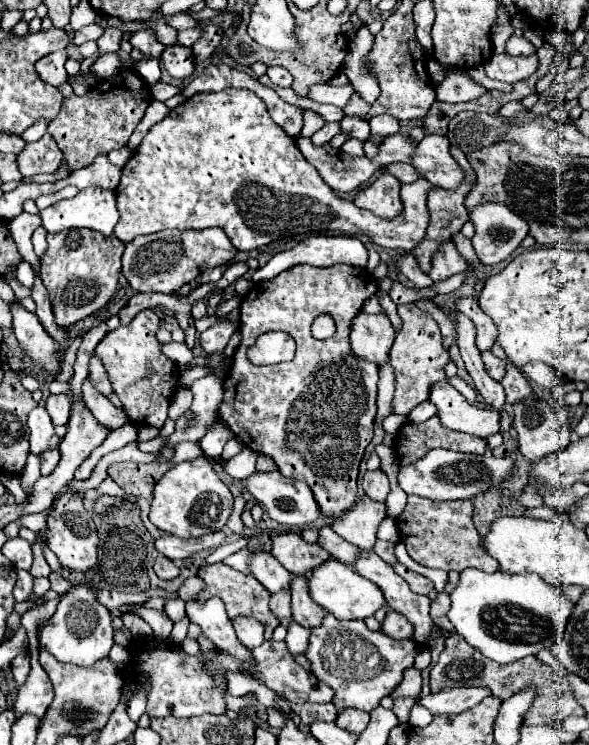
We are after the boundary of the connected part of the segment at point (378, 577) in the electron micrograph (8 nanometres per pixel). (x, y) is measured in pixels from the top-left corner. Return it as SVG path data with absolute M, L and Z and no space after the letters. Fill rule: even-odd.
M359 550L359 558L353 562L353 570L355 570L357 574L361 574L363 578L375 582L375 584L383 590L389 608L401 612L401 614L415 626L413 640L417 640L419 644L425 644L425 642L427 642L427 634L435 628L435 624L433 624L433 620L431 620L431 616L429 616L429 604L431 604L431 600L429 600L427 596L417 596L415 592L411 592L409 586L405 584L405 580L401 580L401 578L395 574L393 566L389 566L387 562L383 562L375 552Z

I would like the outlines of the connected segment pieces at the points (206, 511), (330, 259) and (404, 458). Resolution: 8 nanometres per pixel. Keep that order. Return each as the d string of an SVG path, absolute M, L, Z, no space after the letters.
M195 458L177 464L167 470L163 478L155 484L151 502L151 522L173 536L197 538L209 532L217 532L225 526L233 510L233 494L219 480L213 464L207 458Z
M309 236L303 242L299 242L295 248L281 252L281 254L275 254L265 266L257 268L251 274L251 278L255 284L263 282L263 280L271 280L277 274L281 274L283 270L289 270L297 264L309 264L309 266L321 266L321 268L327 268L333 264L349 264L349 266L365 268L367 266L367 250L357 236Z
M437 416L421 424L407 422L395 438L395 452L401 466L417 462L421 456L425 456L433 448L485 454L487 442L463 432L455 432L451 428L445 428Z

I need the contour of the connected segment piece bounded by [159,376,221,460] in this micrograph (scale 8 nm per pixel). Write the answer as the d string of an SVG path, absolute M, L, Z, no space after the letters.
M203 376L193 382L193 404L191 408L175 422L175 432L169 436L167 448L159 454L161 460L169 460L173 456L173 444L193 440L199 442L205 432L213 426L213 406L221 404L221 378Z

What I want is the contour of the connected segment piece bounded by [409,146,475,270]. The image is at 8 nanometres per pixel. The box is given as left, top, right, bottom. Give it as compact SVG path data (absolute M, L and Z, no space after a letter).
M451 146L449 152L451 152L453 160L457 160L457 164L459 164L461 170L463 170L463 182L461 182L457 188L453 188L453 190L445 190L445 188L433 186L433 188L429 190L429 194L427 194L427 210L429 210L429 216L431 216L429 226L427 226L427 234L425 234L425 238L417 244L417 248L413 248L413 250L409 252L411 256L415 256L415 260L417 260L417 264L419 264L421 270L429 270L429 268L431 268L431 254L439 248L439 244L441 244L443 240L447 240L447 238L451 238L455 232L459 232L461 226L469 220L469 218L467 218L467 208L465 208L465 196L467 196L467 192L469 192L471 186L473 186L475 176L473 176L473 172L469 170L467 156L465 156L457 146Z

